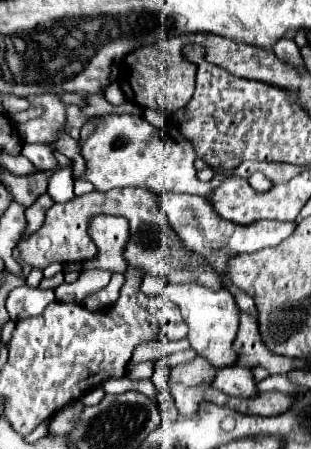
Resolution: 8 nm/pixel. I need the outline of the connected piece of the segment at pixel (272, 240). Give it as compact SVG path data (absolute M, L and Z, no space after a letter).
M163 193L163 195L159 195L159 207L169 217L169 225L177 233L183 249L187 249L187 251L203 257L217 271L217 275L221 277L223 289L227 289L229 293L233 293L233 297L237 299L239 309L247 311L253 317L257 317L257 309L253 305L253 299L247 293L243 293L241 289L233 287L233 283L225 277L227 275L225 263L231 257L235 257L235 255L279 245L283 239L287 239L295 231L295 223L257 221L257 223L251 223L251 225L229 225L229 221L225 221L225 219L217 217L217 213L213 213L213 209L209 207L209 203L207 203L205 197L181 195L181 193Z

